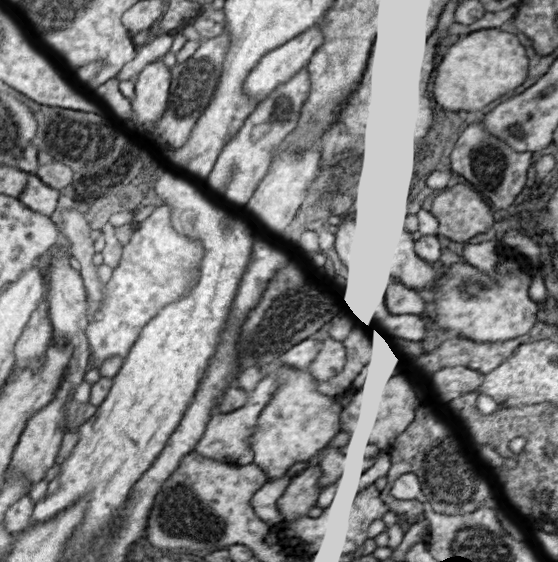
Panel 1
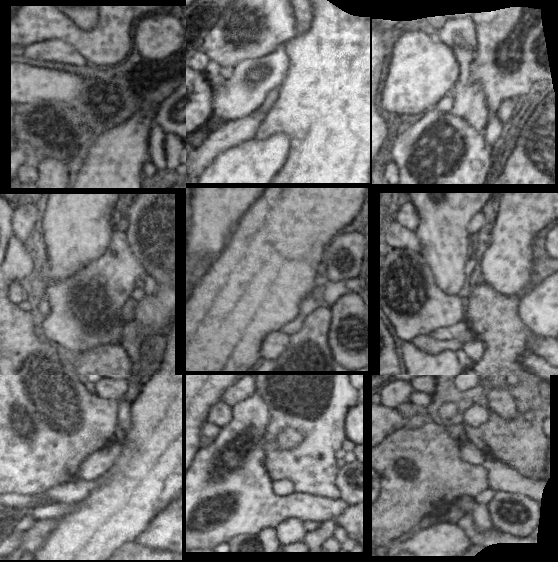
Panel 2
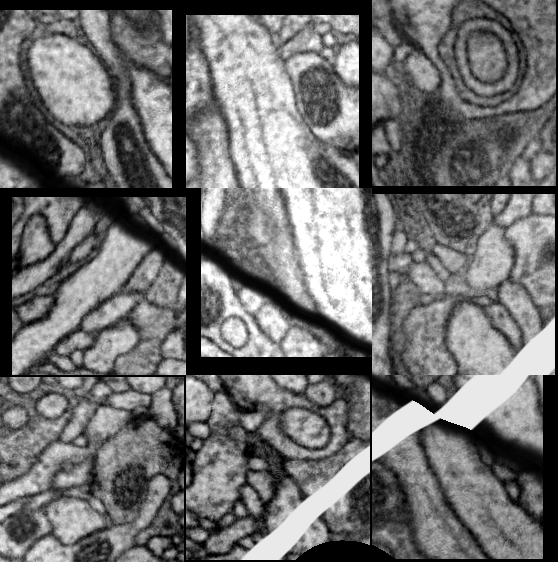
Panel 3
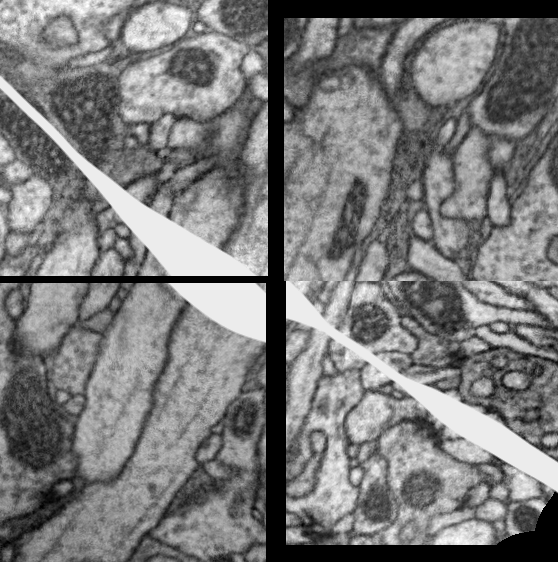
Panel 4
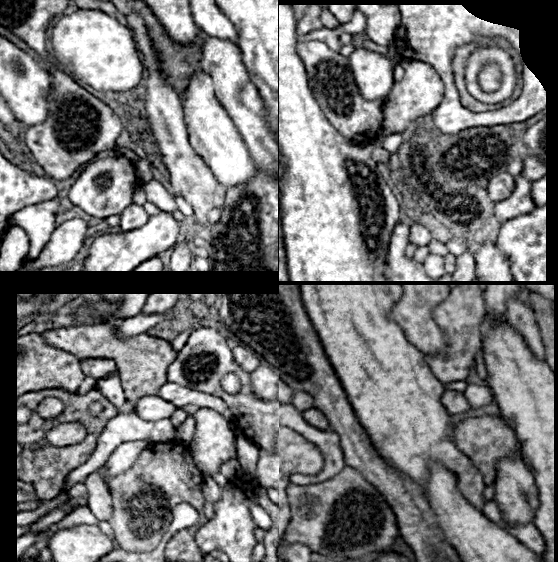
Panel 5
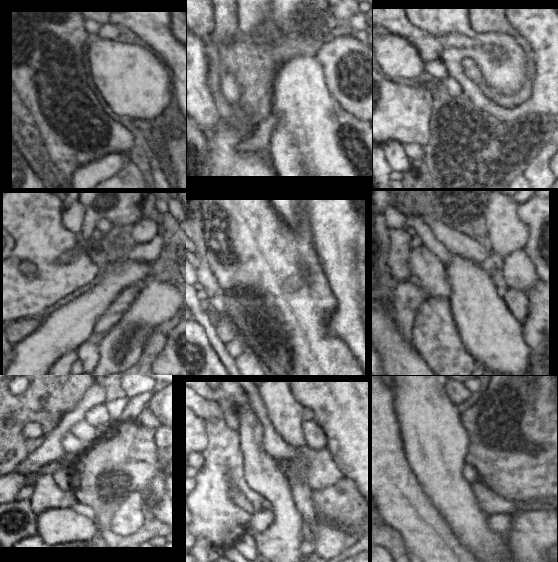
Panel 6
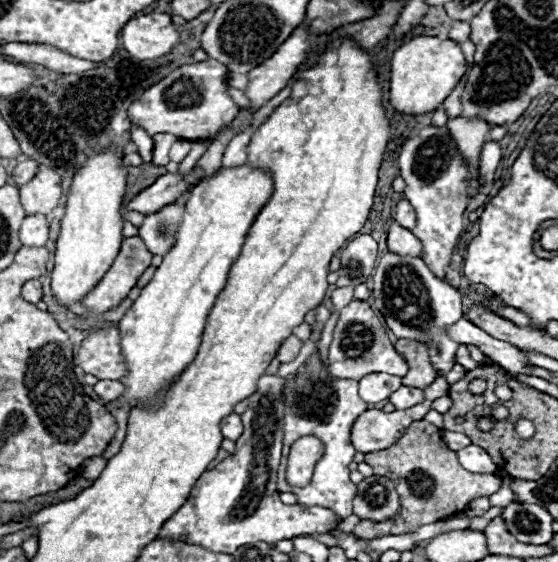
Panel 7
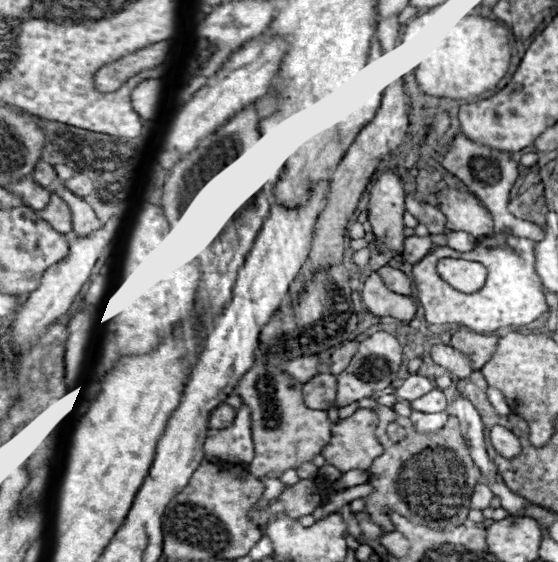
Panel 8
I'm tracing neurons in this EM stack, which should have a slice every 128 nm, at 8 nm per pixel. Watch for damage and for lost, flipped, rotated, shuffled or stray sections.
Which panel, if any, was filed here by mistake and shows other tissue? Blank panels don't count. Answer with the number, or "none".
none

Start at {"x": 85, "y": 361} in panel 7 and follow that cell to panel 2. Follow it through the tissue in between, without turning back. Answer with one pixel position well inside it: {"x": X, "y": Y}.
{"x": 109, "y": 368}

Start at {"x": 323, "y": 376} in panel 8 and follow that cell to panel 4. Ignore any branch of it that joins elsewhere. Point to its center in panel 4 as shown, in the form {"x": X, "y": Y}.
{"x": 296, "y": 340}

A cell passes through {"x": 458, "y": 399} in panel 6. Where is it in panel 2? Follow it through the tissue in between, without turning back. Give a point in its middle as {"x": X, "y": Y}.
{"x": 107, "y": 388}

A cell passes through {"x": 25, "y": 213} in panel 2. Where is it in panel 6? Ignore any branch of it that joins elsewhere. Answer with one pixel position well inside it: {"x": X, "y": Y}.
{"x": 520, "y": 274}

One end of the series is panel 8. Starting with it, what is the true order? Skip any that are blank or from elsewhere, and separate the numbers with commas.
8, 1, 5, 3, 6, 4, 7, 2

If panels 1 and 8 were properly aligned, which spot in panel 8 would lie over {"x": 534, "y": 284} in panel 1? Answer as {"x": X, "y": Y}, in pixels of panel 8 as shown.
{"x": 529, "y": 275}

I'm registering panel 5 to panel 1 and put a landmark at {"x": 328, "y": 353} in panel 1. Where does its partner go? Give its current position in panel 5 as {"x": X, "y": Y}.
{"x": 256, "y": 387}

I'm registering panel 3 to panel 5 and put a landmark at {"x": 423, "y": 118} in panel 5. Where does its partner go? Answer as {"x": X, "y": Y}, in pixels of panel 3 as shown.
{"x": 417, "y": 110}

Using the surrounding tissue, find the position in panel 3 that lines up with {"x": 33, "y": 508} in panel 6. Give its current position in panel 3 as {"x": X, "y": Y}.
{"x": 52, "y": 505}

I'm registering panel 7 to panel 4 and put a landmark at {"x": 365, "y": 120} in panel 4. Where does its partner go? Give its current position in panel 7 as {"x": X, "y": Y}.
{"x": 345, "y": 123}

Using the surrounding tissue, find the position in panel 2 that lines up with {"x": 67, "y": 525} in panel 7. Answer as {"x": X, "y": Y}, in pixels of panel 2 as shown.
{"x": 63, "y": 522}

